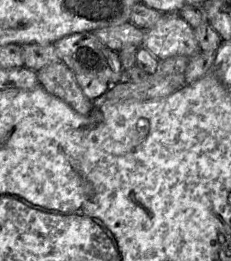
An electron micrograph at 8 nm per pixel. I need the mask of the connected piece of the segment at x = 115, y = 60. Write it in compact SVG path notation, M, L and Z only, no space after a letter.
M79 32L53 43L60 61L73 73L94 75L110 84L122 80L118 53L107 47L93 32Z

